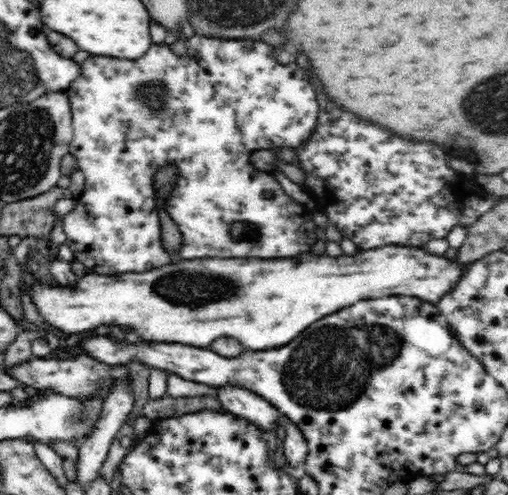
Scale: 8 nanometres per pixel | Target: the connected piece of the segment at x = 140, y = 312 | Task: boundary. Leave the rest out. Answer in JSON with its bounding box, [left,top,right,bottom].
[31,245,468,351]

